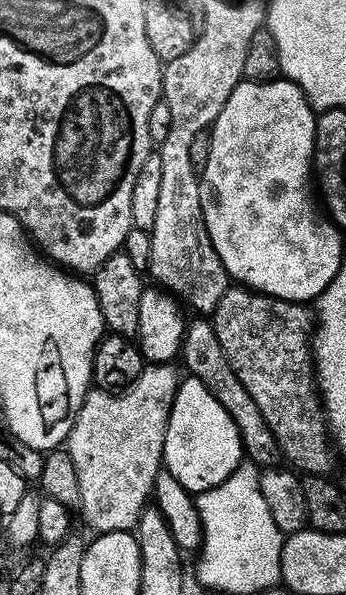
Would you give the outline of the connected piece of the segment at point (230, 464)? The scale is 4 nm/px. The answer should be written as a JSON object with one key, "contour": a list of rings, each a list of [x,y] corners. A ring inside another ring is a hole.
{"contour":[[[200,386],[194,387],[193,400],[189,404],[189,432],[170,430],[165,433],[163,466],[189,493],[200,494],[223,483],[241,463],[241,435],[227,410],[215,402],[215,394]]]}

